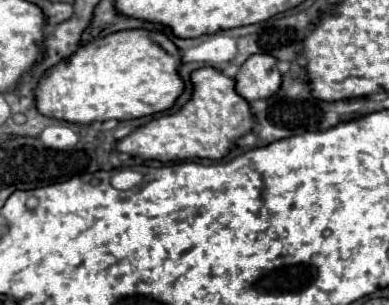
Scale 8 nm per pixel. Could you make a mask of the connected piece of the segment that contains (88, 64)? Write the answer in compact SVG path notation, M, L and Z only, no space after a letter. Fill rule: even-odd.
M117 31L81 45L71 57L43 73L33 97L37 111L67 123L95 123L107 119L137 119L169 109L183 93L177 75L179 51L159 31Z

